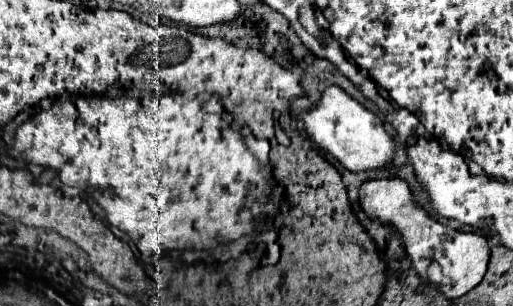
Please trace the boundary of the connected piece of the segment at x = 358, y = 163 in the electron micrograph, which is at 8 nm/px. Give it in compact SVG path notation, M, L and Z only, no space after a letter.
M329 86L323 92L323 98L317 108L303 112L301 120L305 122L305 132L309 138L329 154L333 154L349 172L367 172L379 170L393 162L395 140L383 128L381 118L351 98L343 88Z

